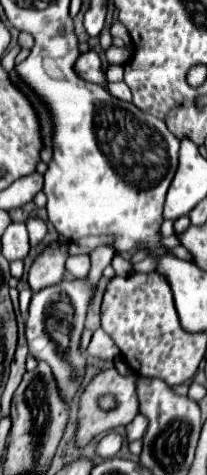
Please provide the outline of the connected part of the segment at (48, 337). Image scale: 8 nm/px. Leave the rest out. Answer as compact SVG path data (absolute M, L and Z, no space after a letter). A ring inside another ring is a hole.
M98 246L90 256L92 256L90 274L86 278L82 278L82 280L72 280L72 282L62 280L60 284L52 286L52 288L44 288L44 290L36 292L32 296L30 316L26 320L26 340L28 340L30 354L36 360L42 360L42 362L46 362L52 368L52 372L56 376L56 382L60 386L60 392L66 398L66 402L70 402L78 394L80 378L82 378L84 364L86 364L86 358L80 352L78 342L80 342L80 334L84 330L84 320L86 320L86 312L88 312L92 286L98 284L98 280L102 278L102 270L112 262L114 250L112 250L112 246ZM62 326L64 328L68 326L68 330L70 330L66 344L60 344L54 338L54 332L62 330Z

